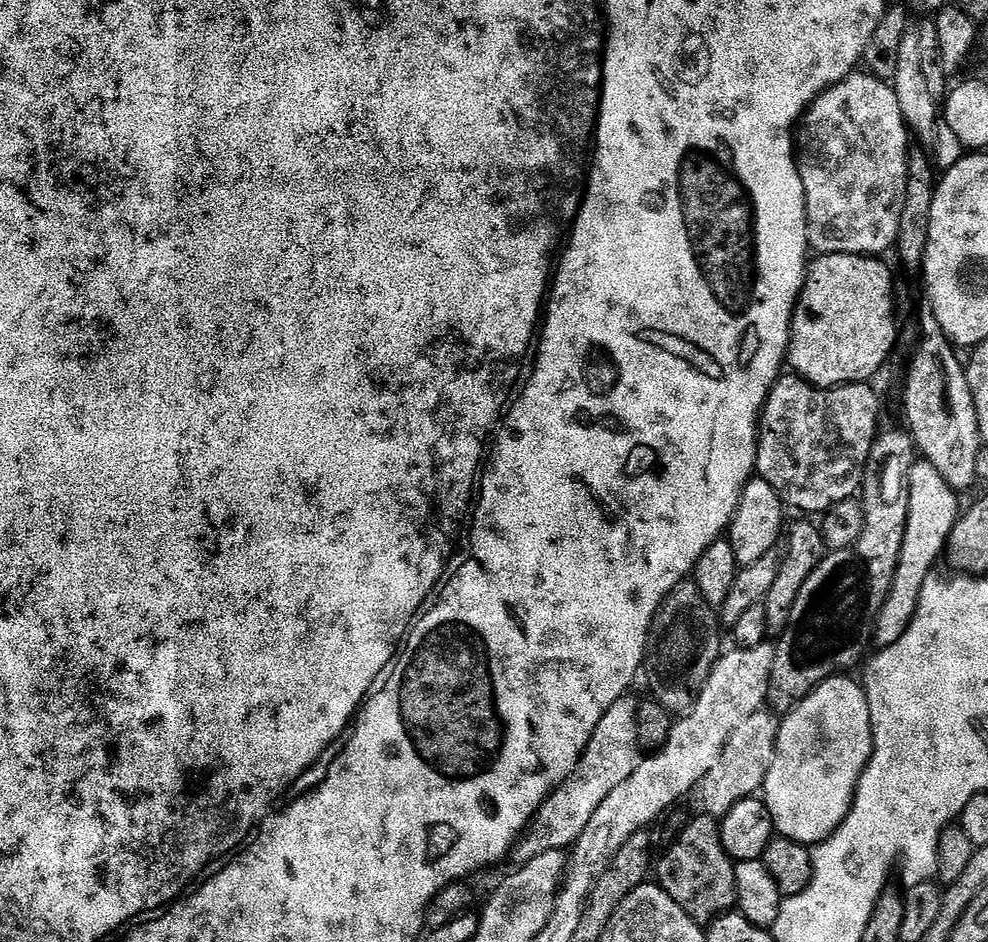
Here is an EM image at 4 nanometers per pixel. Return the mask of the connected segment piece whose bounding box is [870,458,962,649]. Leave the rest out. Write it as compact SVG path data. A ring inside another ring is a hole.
M920 458L912 465L912 469L908 472L908 525L904 531L904 541L902 542L902 550L900 551L900 565L896 567L896 573L892 579L892 589L888 591L882 610L876 619L876 627L871 629L870 640L876 643L877 649L890 646L894 642L898 642L898 638L902 638L902 634L906 634L906 630L910 626L910 622L916 613L918 606L918 598L922 586L926 582L926 578L933 575L936 559L945 555L948 539L954 530L956 521L962 515L961 497L952 489L948 483L942 478L942 474L938 474L938 470L934 470L934 466L930 466L927 460Z

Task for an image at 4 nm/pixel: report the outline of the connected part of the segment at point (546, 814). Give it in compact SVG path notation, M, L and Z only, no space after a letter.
M626 694L602 714L602 722L594 730L586 750L580 755L576 768L556 791L550 793L536 812L536 818L528 825L523 837L516 841L514 860L517 865L546 854L546 850L568 850L586 830L586 822L594 818L594 812L602 802L640 765L642 749L636 725L637 697Z

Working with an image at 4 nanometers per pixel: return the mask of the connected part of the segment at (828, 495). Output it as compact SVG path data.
M795 374L781 375L776 381L760 414L755 475L770 482L789 509L823 514L838 502L853 499L861 491L866 479L864 463L872 456L872 447L881 427L880 400L872 386L865 382L843 384L837 388L815 388Z

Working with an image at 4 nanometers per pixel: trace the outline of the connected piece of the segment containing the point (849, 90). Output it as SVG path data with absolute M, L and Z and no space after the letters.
M857 70L847 76L842 82L838 82L832 88L827 88L816 101L809 106L804 113L798 131L794 136L794 148L796 151L796 167L800 170L802 186L804 187L804 209L806 210L806 222L808 223L808 247L813 253L821 256L830 254L854 254L855 256L879 257L895 245L898 238L898 222L902 222L902 206L906 206L906 182L908 181L908 157L910 155L910 133L908 124L902 118L902 109L898 107L898 94L894 94L891 83L888 80L880 80L864 70Z

